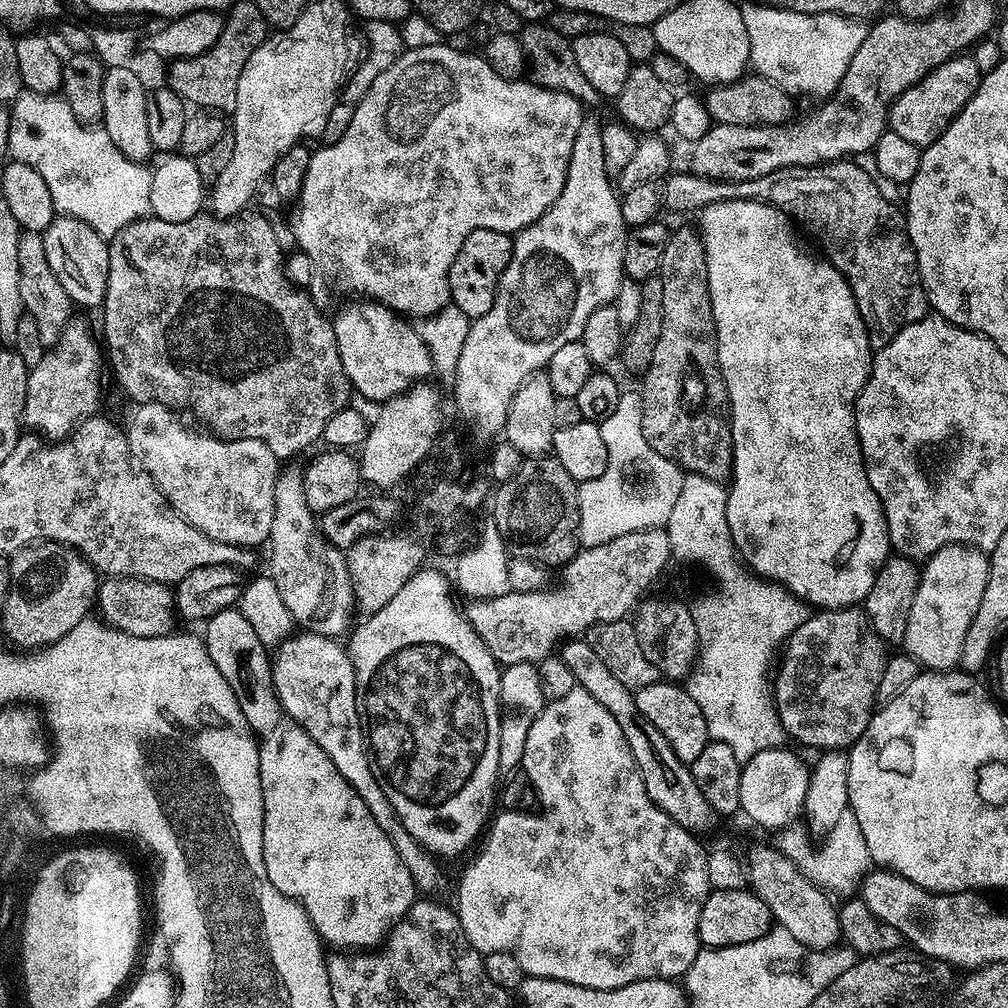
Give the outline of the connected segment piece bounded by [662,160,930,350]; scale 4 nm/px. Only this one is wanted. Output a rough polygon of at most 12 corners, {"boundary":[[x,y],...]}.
{"boundary":[[838,160],[676,170],[667,211],[757,200],[809,228],[875,350],[929,315],[901,205]]}

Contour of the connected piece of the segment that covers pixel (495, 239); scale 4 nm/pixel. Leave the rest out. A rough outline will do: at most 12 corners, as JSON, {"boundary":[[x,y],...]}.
{"boundary":[[474,230],[450,266],[451,303],[490,314],[513,237]]}

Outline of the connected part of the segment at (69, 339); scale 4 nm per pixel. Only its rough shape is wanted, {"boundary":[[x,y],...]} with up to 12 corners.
{"boundary":[[69,322],[26,382],[23,427],[69,439],[97,415],[102,352]]}

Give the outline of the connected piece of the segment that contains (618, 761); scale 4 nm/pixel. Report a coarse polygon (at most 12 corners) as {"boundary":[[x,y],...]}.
{"boundary":[[547,701],[454,911],[594,990],[687,974],[708,852],[602,702]]}

